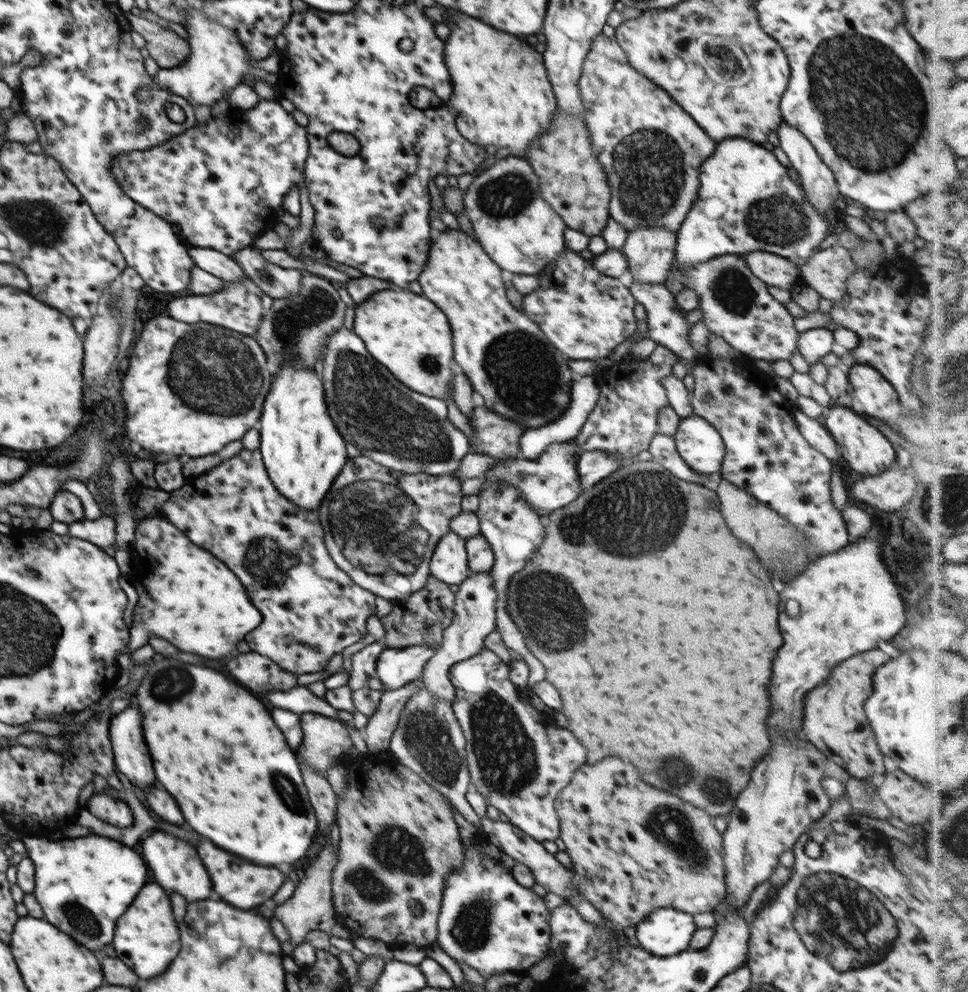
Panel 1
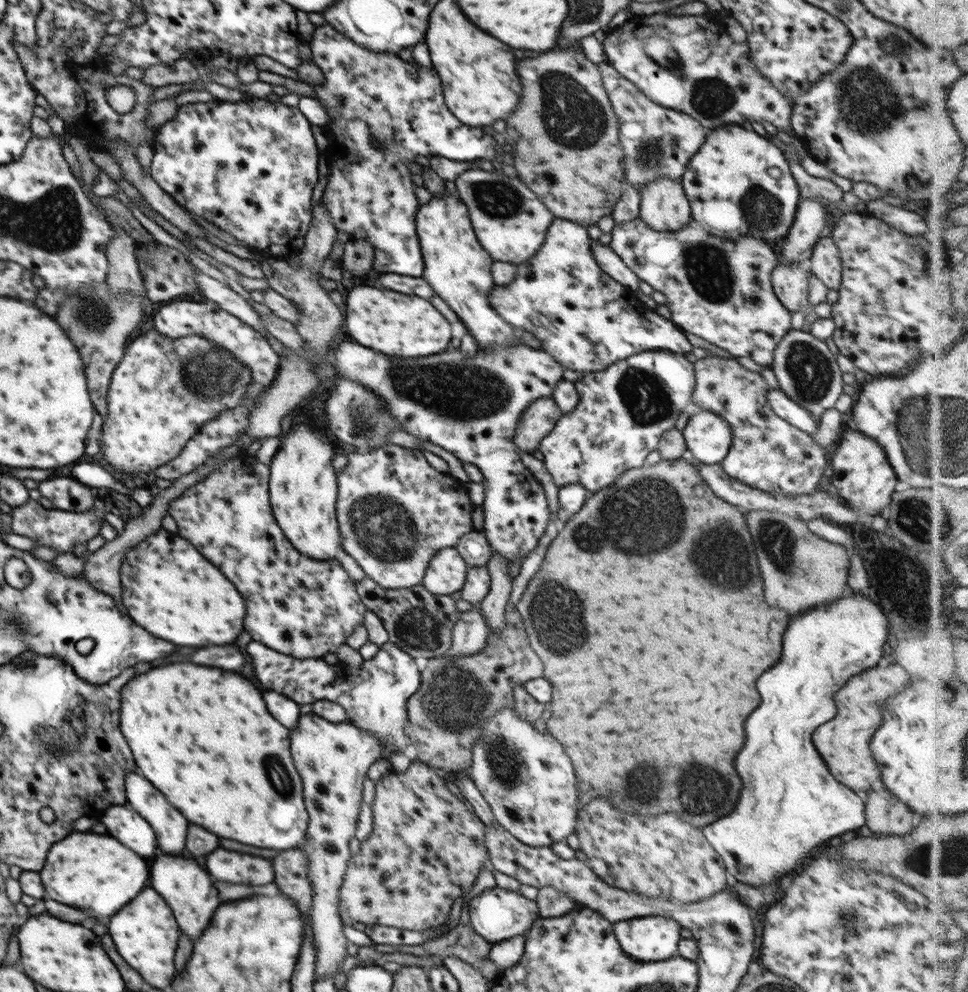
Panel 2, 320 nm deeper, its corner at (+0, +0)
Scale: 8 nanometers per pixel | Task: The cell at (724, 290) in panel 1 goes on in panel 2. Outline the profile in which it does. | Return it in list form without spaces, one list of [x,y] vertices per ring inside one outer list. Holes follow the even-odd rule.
[[[640,218],[636,220],[630,220],[626,224],[617,224],[614,226],[614,230],[611,231],[612,240],[610,248],[614,251],[621,259],[622,262],[630,269],[632,272],[636,273],[639,280],[644,280],[652,286],[654,290],[662,292],[666,296],[667,307],[670,310],[670,318],[673,323],[678,326],[682,331],[690,332],[698,338],[703,338],[708,342],[714,344],[714,346],[719,346],[722,350],[727,350],[730,354],[735,357],[750,358],[750,360],[756,362],[758,365],[770,366],[773,362],[773,356],[777,344],[784,338],[784,335],[791,329],[790,327],[790,317],[791,312],[778,300],[778,297],[773,291],[773,286],[771,283],[771,272],[776,268],[777,261],[776,254],[772,250],[769,242],[766,242],[760,237],[754,237],[752,235],[744,235],[735,239],[722,238],[719,236],[714,236],[706,230],[700,228],[696,222],[690,222],[678,231],[656,231],[652,228],[648,228]]]

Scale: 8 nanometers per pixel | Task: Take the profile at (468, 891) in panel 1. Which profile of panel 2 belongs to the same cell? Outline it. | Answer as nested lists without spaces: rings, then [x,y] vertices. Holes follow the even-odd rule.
[[[498,887],[486,889],[479,896],[469,897],[466,905],[469,908],[472,928],[493,946],[509,938],[526,935],[534,920],[540,917],[539,908],[534,900],[524,897],[519,891],[508,891]]]

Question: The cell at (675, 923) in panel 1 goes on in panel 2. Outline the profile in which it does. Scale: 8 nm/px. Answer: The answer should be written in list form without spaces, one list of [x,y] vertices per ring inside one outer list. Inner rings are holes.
[[[653,914],[613,923],[620,948],[640,962],[658,962],[674,956],[682,940],[680,929],[677,920]]]

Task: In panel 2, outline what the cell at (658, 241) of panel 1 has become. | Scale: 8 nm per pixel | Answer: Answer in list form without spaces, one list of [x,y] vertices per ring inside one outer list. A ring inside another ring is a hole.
[[[660,177],[641,190],[639,218],[652,230],[678,231],[691,222],[691,206],[681,180]]]

